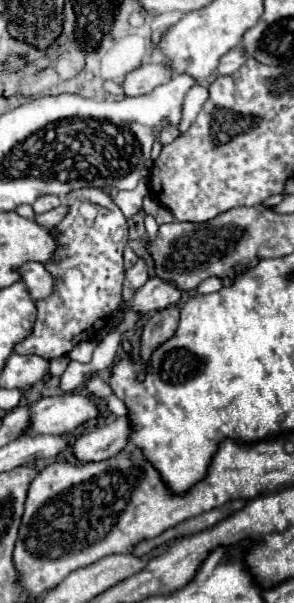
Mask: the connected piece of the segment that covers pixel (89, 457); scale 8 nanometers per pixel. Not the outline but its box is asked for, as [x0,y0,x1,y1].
[73,418,131,462]

